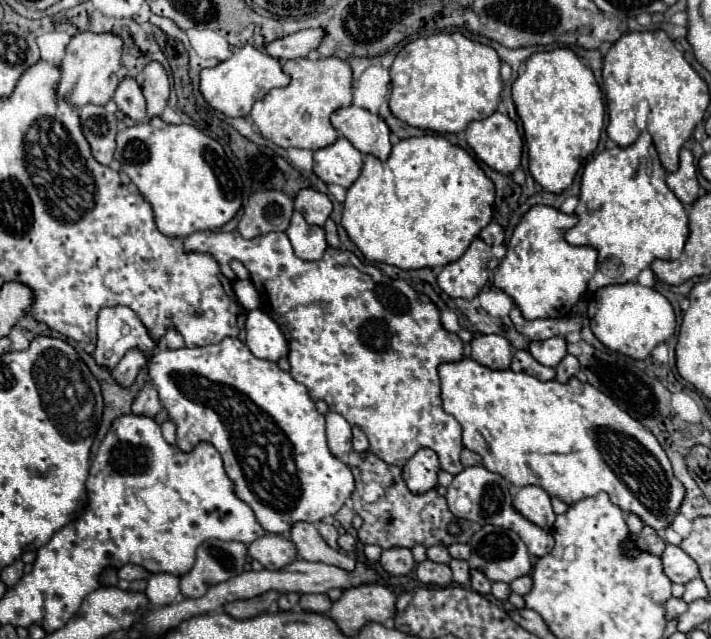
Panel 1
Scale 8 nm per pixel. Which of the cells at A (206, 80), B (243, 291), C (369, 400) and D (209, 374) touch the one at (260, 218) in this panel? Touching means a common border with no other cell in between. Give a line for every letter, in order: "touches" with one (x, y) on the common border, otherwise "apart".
A: apart
B: apart
C: touches (259, 235)
D: apart

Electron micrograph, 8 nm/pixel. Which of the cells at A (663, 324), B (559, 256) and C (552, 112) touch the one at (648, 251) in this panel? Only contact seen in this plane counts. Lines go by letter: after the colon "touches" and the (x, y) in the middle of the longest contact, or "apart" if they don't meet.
A: touches (614, 283)
B: touches (583, 245)
C: touches (587, 159)

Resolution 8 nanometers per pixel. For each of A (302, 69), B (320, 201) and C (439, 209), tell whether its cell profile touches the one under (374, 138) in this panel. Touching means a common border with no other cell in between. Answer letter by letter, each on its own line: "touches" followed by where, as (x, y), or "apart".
A: touches (331, 115)
B: apart
C: touches (380, 158)

